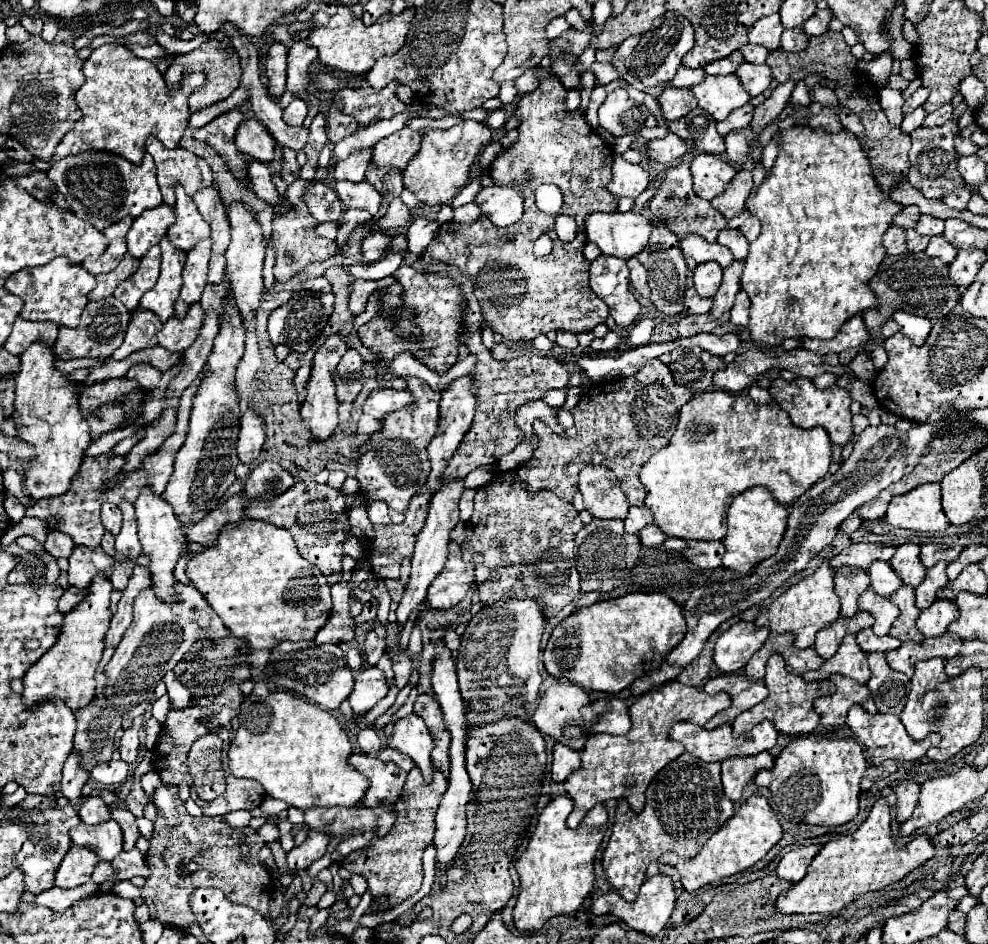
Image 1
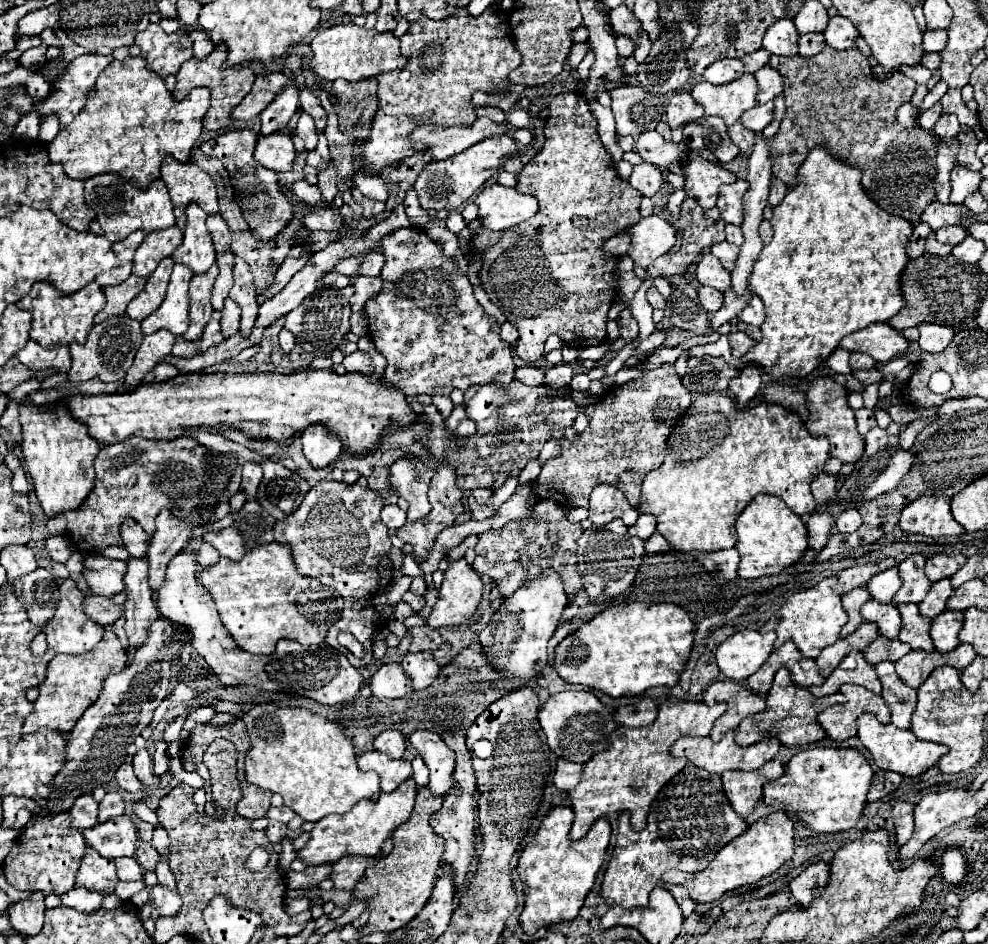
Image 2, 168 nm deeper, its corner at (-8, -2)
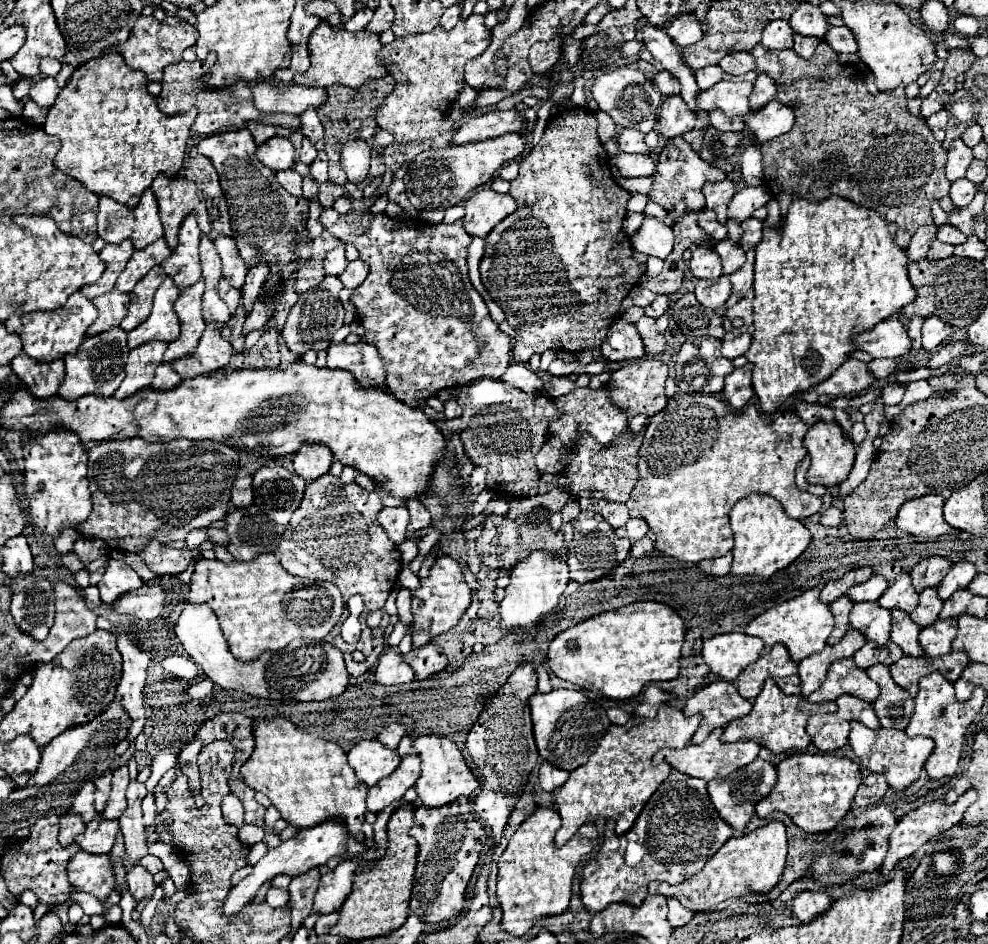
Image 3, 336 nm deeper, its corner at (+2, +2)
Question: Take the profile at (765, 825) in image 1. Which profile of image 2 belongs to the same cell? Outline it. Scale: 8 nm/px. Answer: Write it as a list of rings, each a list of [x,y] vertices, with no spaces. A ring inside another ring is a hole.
[[[779,811],[769,817],[759,819],[743,835],[739,835],[737,839],[727,843],[705,871],[699,871],[695,875],[679,873],[679,881],[677,879],[669,881],[667,877],[671,873],[667,873],[663,877],[663,881],[679,883],[679,885],[687,887],[689,897],[695,903],[711,903],[711,901],[721,899],[727,891],[735,891],[745,885],[755,885],[763,877],[773,875],[779,867],[783,867],[787,861],[791,861],[791,857],[793,857],[793,821],[783,811]]]

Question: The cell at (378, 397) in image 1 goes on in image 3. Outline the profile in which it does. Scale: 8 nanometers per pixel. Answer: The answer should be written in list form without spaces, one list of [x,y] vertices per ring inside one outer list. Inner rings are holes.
[[[477,379],[469,385],[457,387],[457,403],[461,405],[463,415],[447,421],[447,429],[461,435],[465,453],[475,467],[489,469],[487,489],[497,493],[515,493],[515,497],[537,495],[539,473],[533,457],[545,443],[549,425],[559,417],[555,401],[551,397],[547,399],[543,393],[523,393],[499,379]]]

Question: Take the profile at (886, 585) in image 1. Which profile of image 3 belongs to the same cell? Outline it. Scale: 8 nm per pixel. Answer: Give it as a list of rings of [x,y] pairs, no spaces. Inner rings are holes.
[[[871,575],[869,581],[861,583],[861,585],[853,585],[853,589],[849,589],[849,599],[853,603],[861,603],[861,601],[869,601],[869,603],[875,603],[883,591],[887,589],[887,581],[885,577],[881,575]]]

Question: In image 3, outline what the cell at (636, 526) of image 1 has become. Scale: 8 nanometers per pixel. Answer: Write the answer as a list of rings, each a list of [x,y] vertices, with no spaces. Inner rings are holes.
[[[629,519],[623,527],[619,527],[615,533],[617,537],[627,537],[631,541],[639,541],[645,537],[645,533],[649,531],[647,523],[643,519]]]

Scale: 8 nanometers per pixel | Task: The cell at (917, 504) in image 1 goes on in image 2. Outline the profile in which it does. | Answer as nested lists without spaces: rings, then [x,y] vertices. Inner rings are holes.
[[[941,495],[919,497],[903,509],[899,527],[905,533],[917,533],[917,535],[927,535],[927,537],[963,535],[965,531],[953,519],[949,503],[951,499],[941,497]]]

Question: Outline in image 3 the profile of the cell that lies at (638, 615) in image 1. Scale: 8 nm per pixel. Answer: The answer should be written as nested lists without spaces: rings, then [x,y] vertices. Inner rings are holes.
[[[645,601],[643,611],[635,611],[635,613],[605,611],[561,631],[549,643],[547,663],[551,671],[563,681],[575,683],[593,693],[603,693],[609,699],[629,699],[629,697],[637,697],[643,685],[649,681],[669,681],[679,675],[683,635],[685,635],[683,619],[673,609],[669,609],[669,605],[657,601]]]

